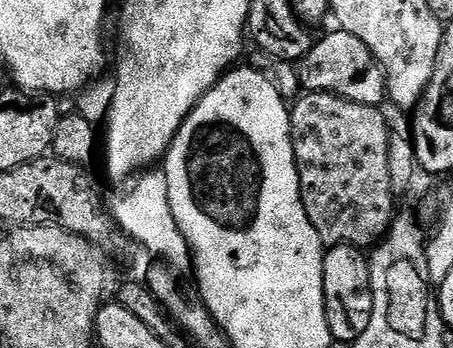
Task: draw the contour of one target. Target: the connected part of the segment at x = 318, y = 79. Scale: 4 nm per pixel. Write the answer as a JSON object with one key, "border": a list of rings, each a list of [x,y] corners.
{"border":[[[339,28],[333,29],[333,34],[328,34],[324,39],[313,41],[312,47],[308,49],[308,55],[300,59],[298,63],[298,73],[300,84],[305,91],[318,94],[336,94],[340,98],[345,98],[358,104],[367,106],[383,107],[386,102],[386,83],[384,81],[384,71],[374,60],[370,48],[358,40],[358,36],[350,36],[350,32]]]}

